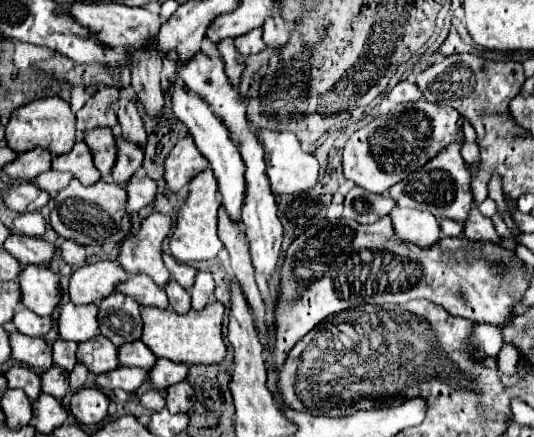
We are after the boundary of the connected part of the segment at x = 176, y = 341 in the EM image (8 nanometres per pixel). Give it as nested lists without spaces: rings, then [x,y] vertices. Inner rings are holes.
[[[220,301],[208,303],[202,311],[190,311],[188,315],[178,315],[172,309],[156,309],[156,307],[144,307],[142,309],[142,341],[152,349],[156,357],[164,357],[170,361],[180,361],[186,365],[196,363],[220,363],[226,357],[226,345],[222,339],[222,317],[224,317],[224,305]]]

